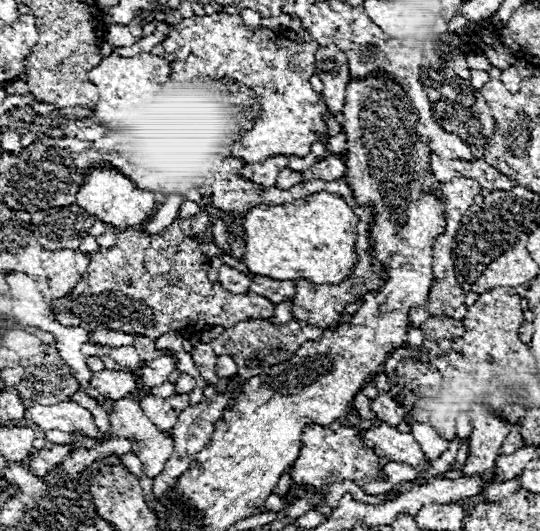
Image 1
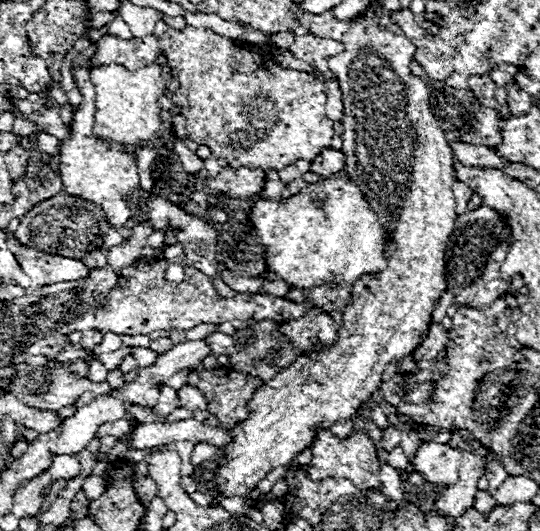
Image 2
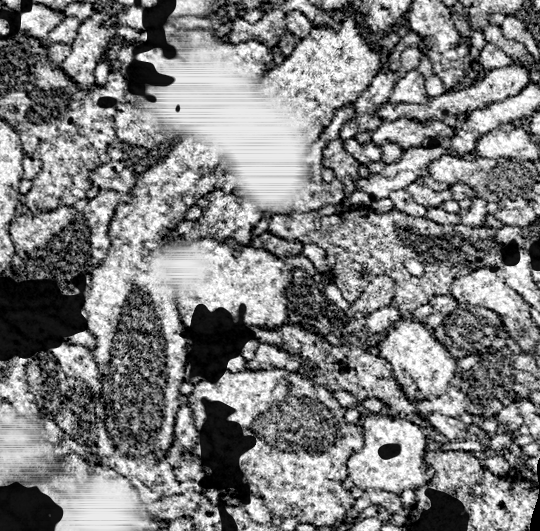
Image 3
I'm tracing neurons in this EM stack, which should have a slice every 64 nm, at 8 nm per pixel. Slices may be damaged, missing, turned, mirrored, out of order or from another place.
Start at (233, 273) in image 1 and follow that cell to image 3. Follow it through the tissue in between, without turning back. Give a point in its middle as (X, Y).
(315, 254)

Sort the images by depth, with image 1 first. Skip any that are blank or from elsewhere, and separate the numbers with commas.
1, 3, 2

